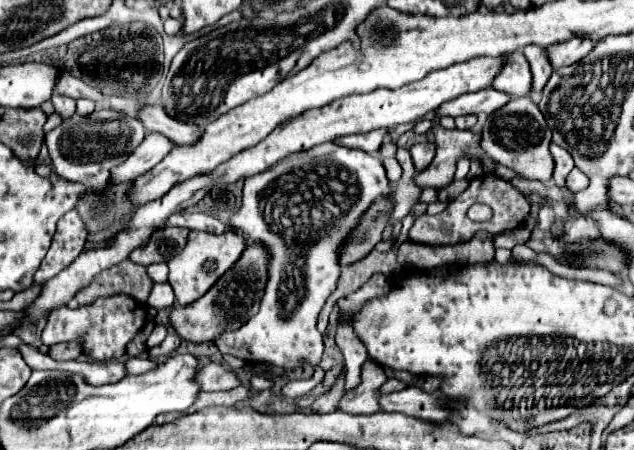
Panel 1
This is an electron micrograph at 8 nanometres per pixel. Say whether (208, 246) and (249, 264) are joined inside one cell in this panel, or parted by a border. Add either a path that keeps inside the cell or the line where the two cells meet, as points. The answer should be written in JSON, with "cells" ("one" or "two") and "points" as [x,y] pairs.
{"cells":"two","points":[[195,300],[204,296],[217,283],[217,280],[220,280],[221,276],[224,276],[241,259],[243,252],[248,248],[248,242]]}

